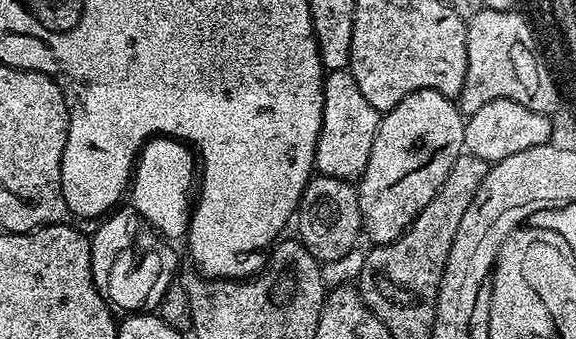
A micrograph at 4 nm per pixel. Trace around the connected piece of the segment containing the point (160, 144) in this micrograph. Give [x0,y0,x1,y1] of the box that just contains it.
[129,136,195,241]

